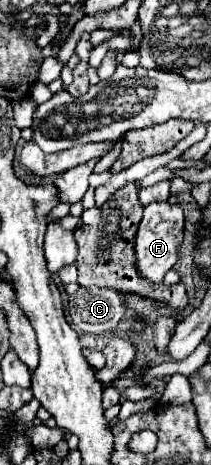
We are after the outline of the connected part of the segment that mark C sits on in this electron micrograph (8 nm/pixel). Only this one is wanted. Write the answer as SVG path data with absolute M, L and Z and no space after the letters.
M79 287L67 303L69 321L81 333L93 335L111 331L127 309L123 293L107 287Z

